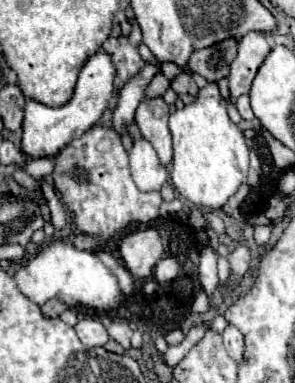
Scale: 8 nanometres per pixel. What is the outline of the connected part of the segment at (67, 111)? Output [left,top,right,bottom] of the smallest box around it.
[22,50,116,158]

